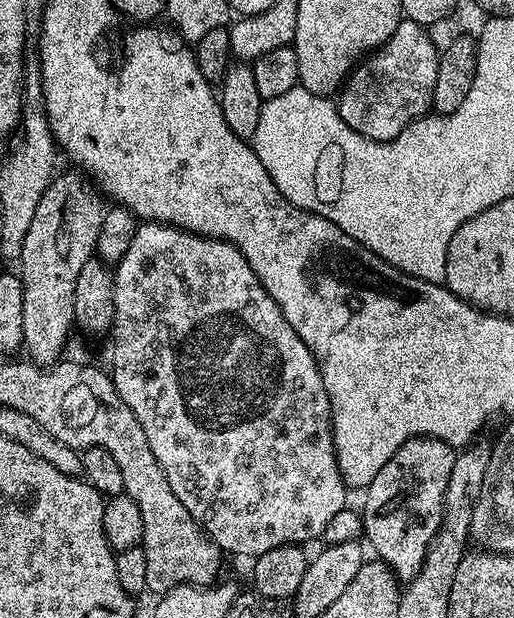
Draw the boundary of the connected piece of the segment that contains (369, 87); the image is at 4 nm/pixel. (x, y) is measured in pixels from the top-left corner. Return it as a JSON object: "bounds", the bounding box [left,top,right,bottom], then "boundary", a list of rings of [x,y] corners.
{"bounds":[337,20,440,140],"boundary":[[[401,20],[388,42],[370,54],[347,76],[337,94],[341,120],[369,140],[393,140],[409,123],[432,109],[437,84],[440,47],[435,47],[428,27]]]}

